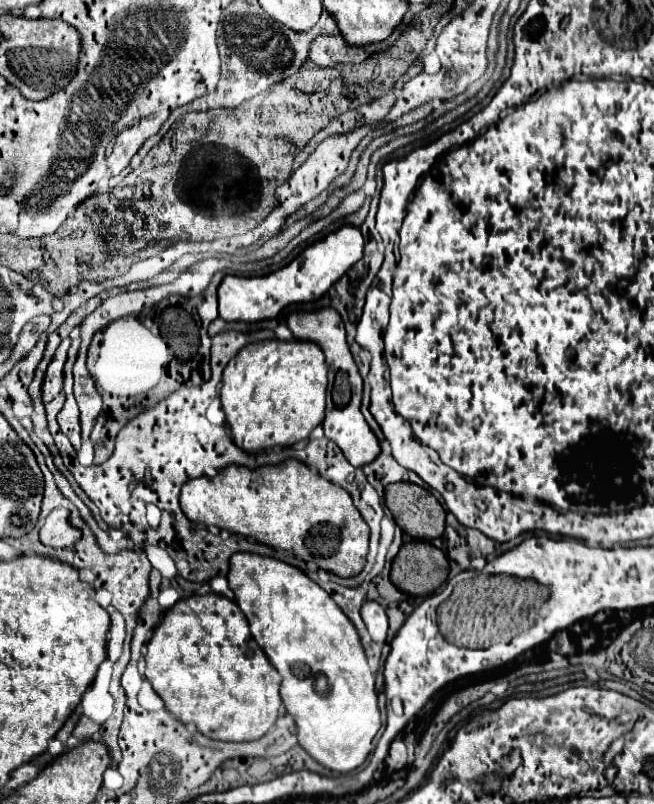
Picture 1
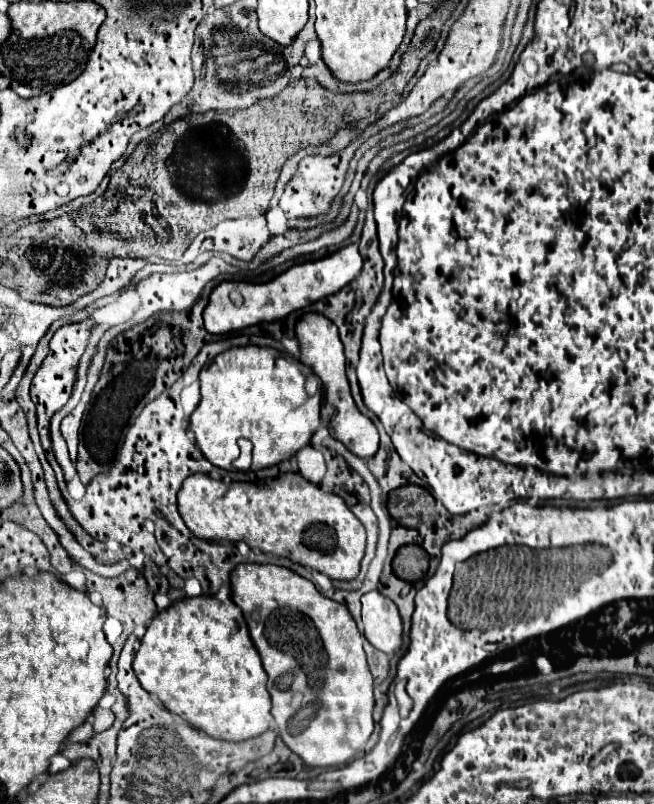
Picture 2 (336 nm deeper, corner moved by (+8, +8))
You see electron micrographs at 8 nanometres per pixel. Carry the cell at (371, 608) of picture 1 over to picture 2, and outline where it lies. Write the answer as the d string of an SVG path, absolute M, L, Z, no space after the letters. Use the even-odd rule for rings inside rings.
M378 590L362 596L362 622L364 636L374 648L390 656L402 648L402 618L398 608Z

